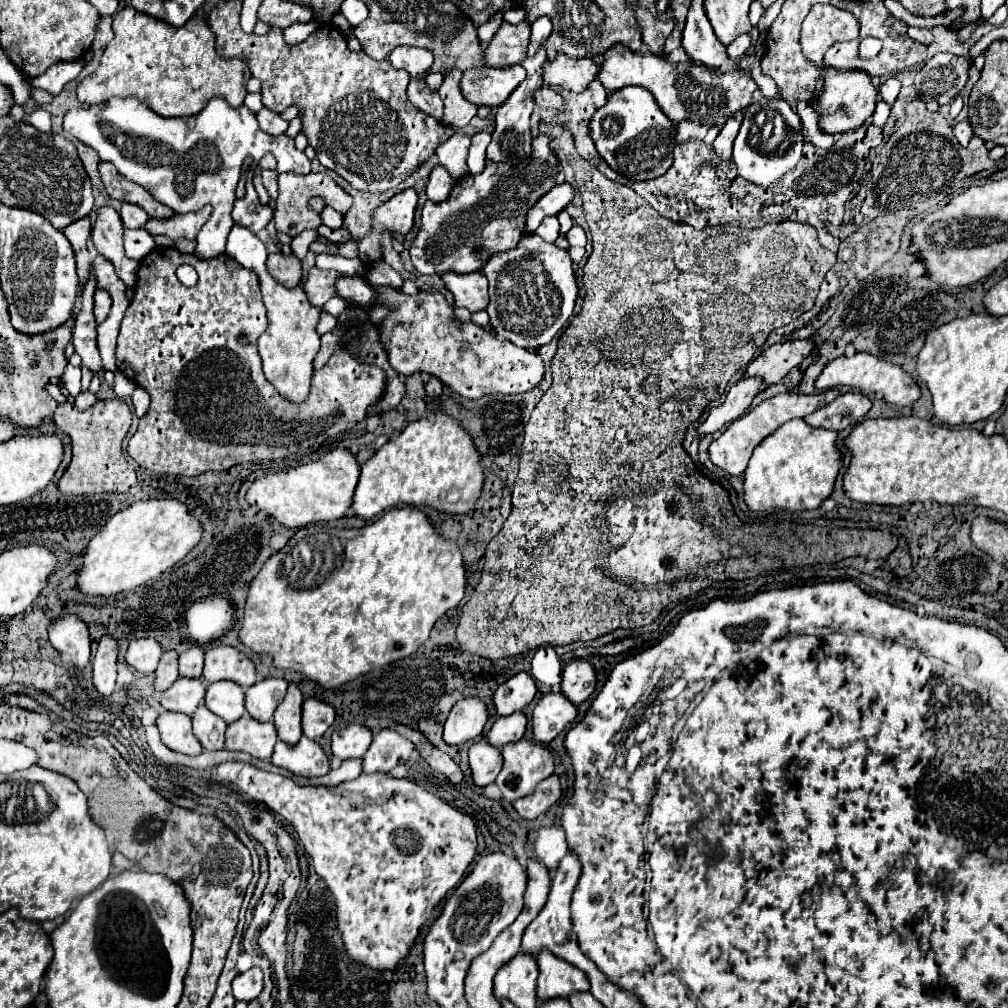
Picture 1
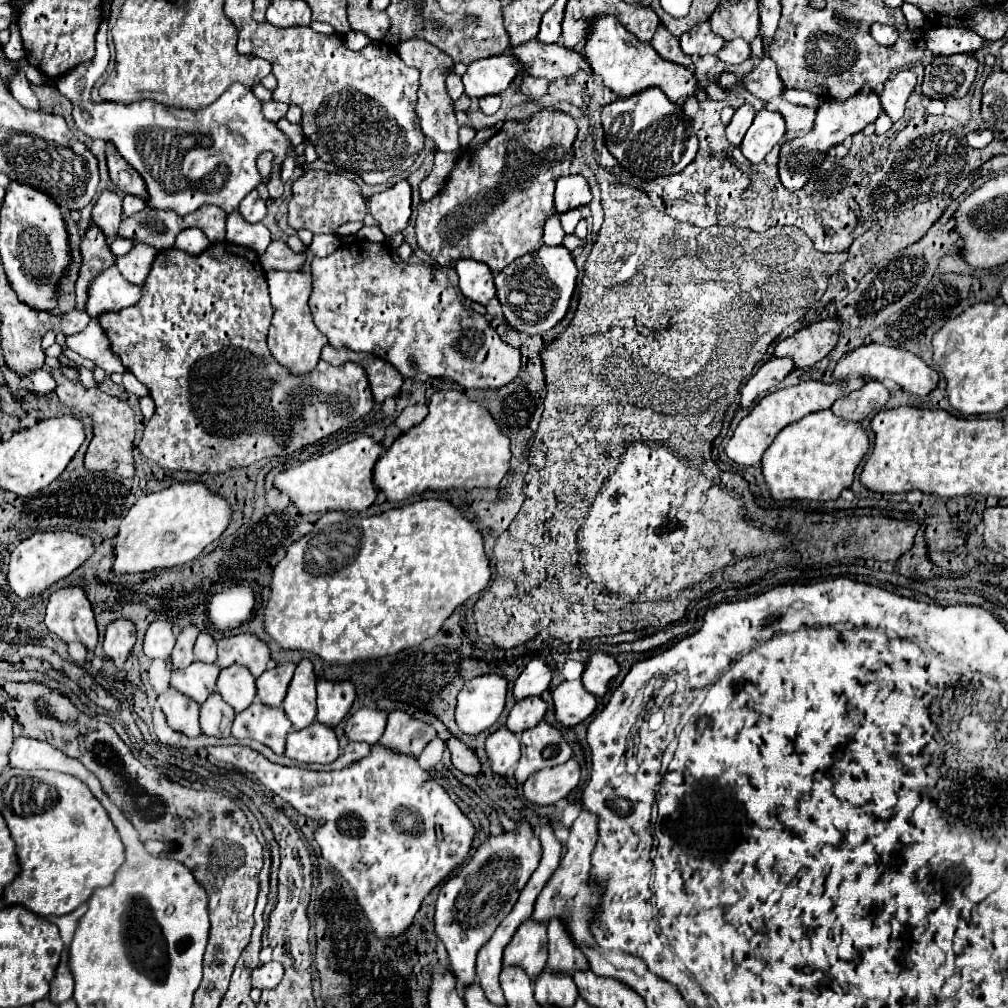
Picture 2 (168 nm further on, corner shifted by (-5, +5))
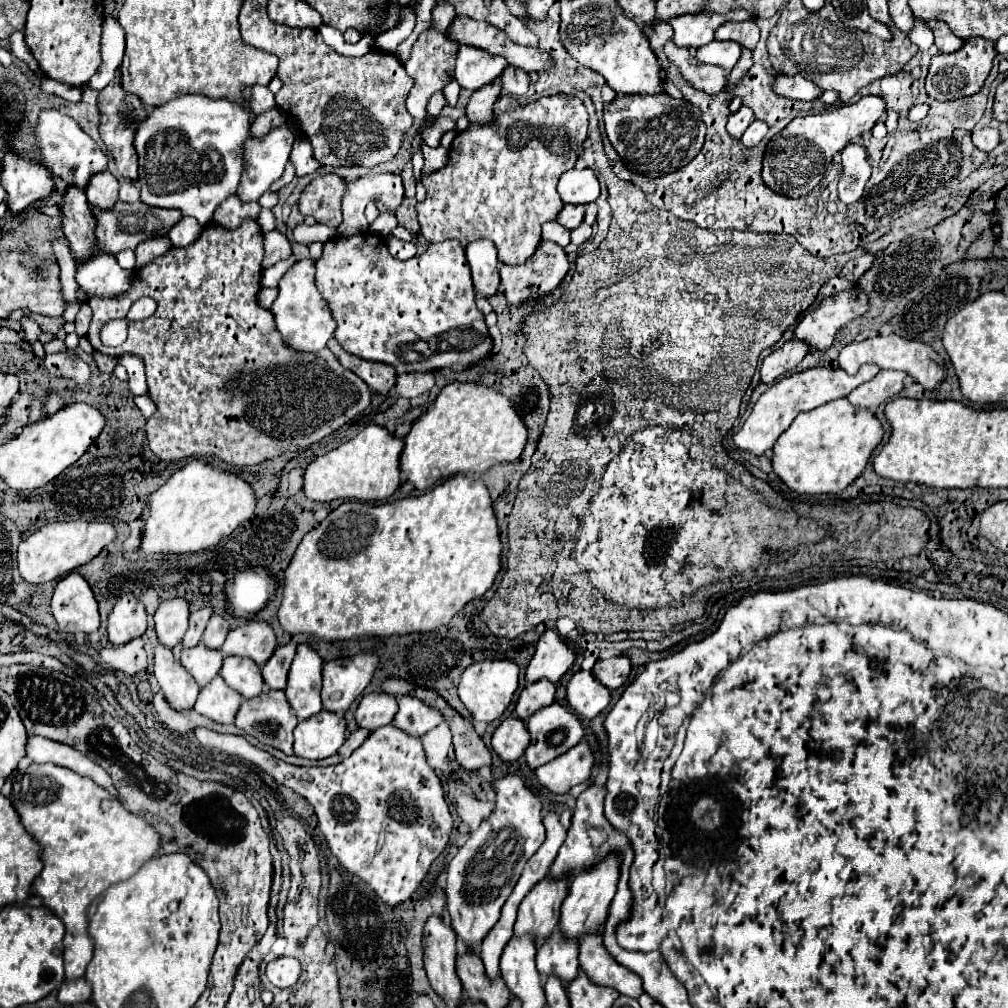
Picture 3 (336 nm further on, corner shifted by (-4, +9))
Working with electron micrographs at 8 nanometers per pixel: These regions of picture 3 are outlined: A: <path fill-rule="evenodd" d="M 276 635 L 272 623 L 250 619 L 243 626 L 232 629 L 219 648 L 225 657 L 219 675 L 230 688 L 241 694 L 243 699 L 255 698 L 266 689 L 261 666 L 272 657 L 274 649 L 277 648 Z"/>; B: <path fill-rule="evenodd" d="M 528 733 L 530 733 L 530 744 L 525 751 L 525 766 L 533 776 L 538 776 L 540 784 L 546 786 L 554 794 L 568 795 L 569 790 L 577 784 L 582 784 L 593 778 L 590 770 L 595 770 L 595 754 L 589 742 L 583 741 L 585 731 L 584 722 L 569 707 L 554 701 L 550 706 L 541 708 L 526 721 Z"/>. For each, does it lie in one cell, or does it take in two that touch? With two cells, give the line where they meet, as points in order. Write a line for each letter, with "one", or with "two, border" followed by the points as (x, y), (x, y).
A: two, border (225, 657), (227, 655), (246, 656), (251, 658), (260, 667)
B: two, border (582, 741), (580, 740), (563, 753), (535, 767), (531, 771)

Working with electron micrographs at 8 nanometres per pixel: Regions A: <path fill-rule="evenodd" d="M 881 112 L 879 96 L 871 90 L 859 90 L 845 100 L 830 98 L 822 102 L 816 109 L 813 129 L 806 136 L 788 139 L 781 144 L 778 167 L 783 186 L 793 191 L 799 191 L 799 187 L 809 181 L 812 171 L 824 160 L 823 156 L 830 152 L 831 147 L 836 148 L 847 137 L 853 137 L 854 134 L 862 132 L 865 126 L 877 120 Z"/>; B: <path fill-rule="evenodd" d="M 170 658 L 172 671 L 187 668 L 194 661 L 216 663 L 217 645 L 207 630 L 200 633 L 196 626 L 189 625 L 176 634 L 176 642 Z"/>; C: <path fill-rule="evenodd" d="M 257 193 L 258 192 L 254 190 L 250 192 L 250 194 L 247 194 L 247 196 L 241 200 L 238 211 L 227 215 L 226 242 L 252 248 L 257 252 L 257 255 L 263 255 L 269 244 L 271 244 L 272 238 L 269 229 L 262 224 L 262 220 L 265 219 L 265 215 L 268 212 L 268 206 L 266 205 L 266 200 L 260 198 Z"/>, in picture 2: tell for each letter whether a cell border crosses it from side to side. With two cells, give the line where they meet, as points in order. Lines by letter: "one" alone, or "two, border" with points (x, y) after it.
A: one
B: two, border (199, 632), (192, 645), (192, 654), (196, 660)
C: two, border (238, 210), (247, 221), (261, 222)

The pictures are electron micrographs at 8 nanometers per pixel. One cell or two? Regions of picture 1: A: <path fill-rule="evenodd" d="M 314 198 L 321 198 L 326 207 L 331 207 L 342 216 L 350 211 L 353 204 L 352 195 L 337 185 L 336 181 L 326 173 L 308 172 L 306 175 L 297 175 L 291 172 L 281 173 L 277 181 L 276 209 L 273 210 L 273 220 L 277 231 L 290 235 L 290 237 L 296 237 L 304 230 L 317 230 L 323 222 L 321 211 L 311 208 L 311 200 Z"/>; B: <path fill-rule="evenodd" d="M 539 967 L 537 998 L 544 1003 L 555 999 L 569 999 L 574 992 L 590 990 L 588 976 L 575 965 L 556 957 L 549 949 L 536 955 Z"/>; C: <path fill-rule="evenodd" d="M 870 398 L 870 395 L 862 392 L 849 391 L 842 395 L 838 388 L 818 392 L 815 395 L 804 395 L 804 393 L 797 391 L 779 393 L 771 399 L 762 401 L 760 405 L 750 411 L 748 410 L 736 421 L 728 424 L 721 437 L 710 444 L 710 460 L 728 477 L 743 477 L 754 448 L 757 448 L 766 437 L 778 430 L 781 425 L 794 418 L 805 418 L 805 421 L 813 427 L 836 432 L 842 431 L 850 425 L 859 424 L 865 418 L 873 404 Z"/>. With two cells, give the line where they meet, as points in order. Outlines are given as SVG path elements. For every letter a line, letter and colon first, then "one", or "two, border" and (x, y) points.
A: one
B: one
C: two, border (841, 394), (823, 406), (805, 418)

